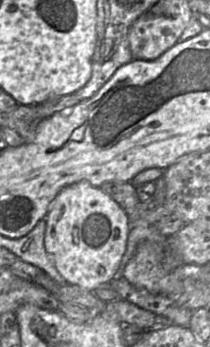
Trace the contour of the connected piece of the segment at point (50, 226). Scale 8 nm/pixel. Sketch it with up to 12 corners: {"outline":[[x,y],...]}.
{"outline":[[82,180],[46,215],[45,248],[94,291],[126,251],[126,212]]}

